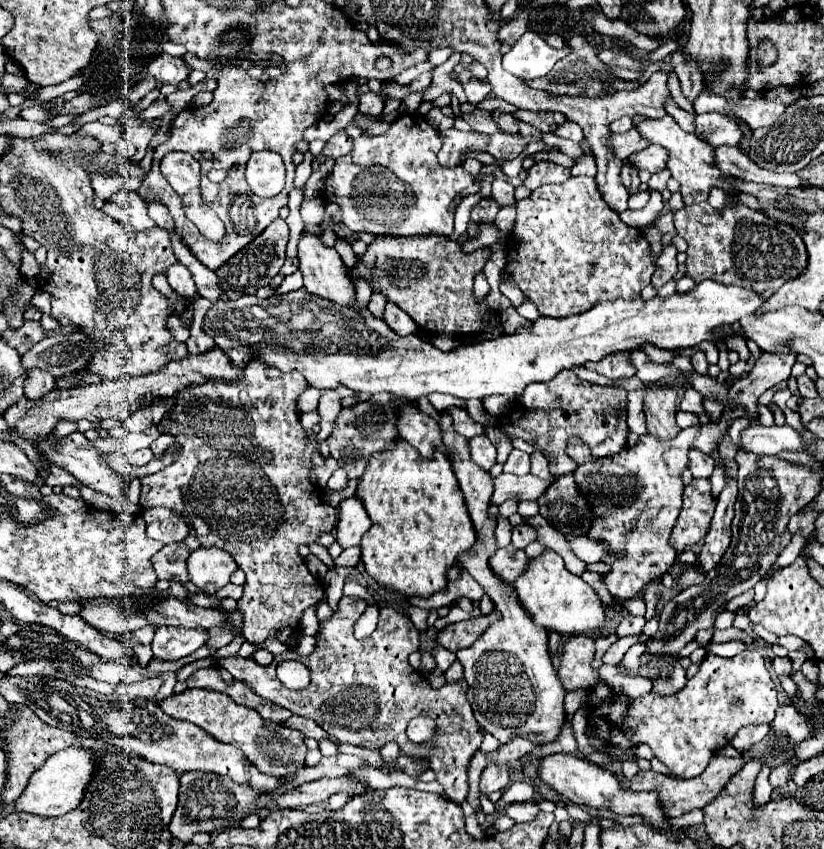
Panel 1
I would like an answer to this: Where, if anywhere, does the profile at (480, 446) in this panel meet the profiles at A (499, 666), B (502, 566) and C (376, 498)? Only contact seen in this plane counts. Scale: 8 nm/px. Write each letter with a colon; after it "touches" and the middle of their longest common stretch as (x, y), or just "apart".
A: touches (472, 459)
B: apart
C: apart

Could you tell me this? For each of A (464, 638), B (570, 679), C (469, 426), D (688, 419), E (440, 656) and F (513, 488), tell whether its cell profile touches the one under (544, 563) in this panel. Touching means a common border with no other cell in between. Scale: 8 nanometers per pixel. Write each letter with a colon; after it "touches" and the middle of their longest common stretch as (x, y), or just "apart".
A: apart
B: touches (578, 635)
C: apart
D: apart
E: apart
F: apart

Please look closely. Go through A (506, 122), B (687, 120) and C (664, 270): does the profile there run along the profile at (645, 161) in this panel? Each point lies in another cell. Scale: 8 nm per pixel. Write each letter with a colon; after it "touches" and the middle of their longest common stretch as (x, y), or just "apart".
A: apart
B: apart
C: apart

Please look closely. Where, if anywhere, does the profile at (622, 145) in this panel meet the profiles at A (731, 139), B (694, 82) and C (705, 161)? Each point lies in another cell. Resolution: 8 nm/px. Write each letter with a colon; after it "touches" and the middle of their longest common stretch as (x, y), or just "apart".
A: apart
B: apart
C: touches (641, 135)

